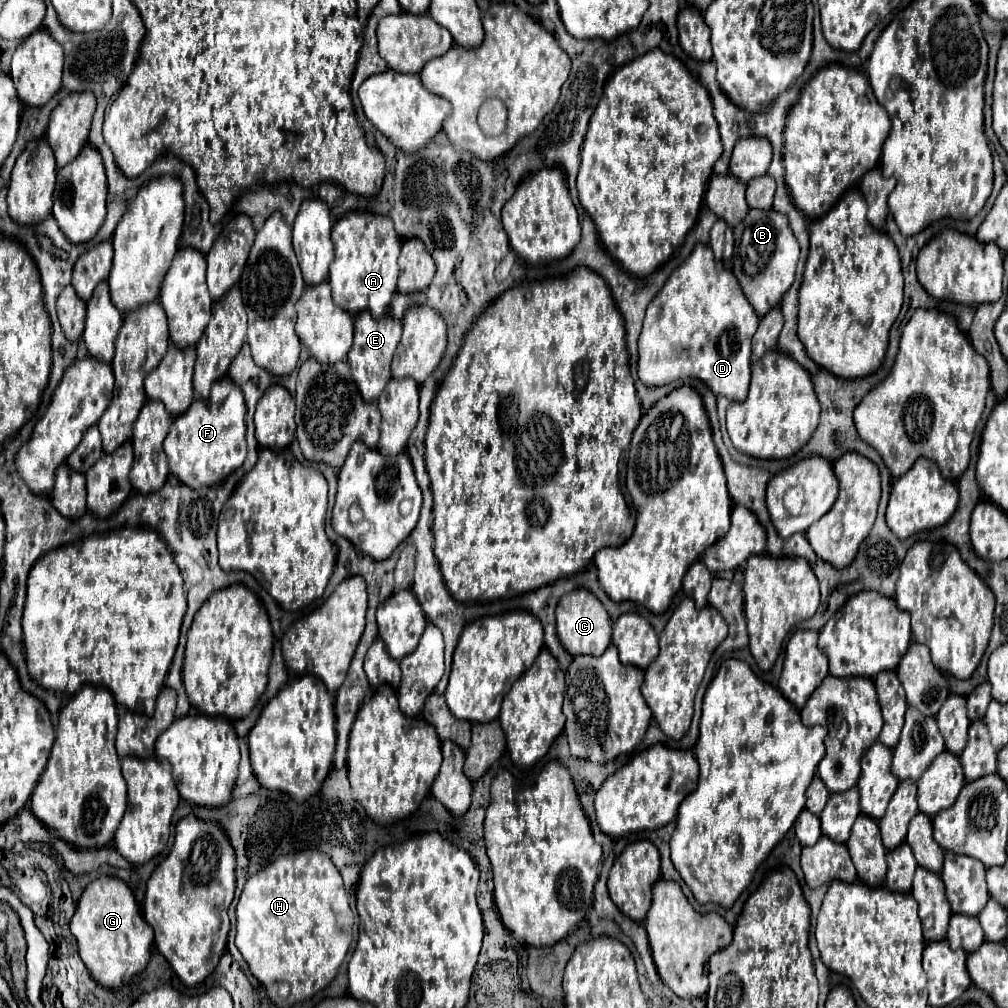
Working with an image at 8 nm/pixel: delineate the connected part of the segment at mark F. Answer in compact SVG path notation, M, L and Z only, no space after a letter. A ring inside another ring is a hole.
M224 376L222 380L218 380L212 386L210 398L194 400L194 404L182 414L176 416L170 432L164 440L164 452L168 456L170 462L170 472L186 486L190 488L200 488L200 486L214 486L218 482L222 482L228 474L232 474L236 468L242 466L244 458L246 458L246 406L244 406L244 396L242 390L228 378Z

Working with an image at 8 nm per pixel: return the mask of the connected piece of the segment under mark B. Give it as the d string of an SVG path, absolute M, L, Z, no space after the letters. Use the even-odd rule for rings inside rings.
M750 210L746 218L734 228L734 256L730 260L730 268L738 278L738 284L754 308L754 312L762 318L770 308L780 306L782 296L794 282L796 264L800 256L798 240L792 234L792 228L784 214L776 210Z

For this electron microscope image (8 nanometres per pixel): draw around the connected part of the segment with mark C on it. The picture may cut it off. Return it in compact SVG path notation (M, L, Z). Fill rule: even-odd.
M578 588L578 590L562 596L562 600L558 602L558 608L556 608L556 632L558 632L558 638L560 638L562 646L572 656L582 656L582 654L600 656L610 644L612 620L608 616L606 608L602 606L602 602L590 590Z

